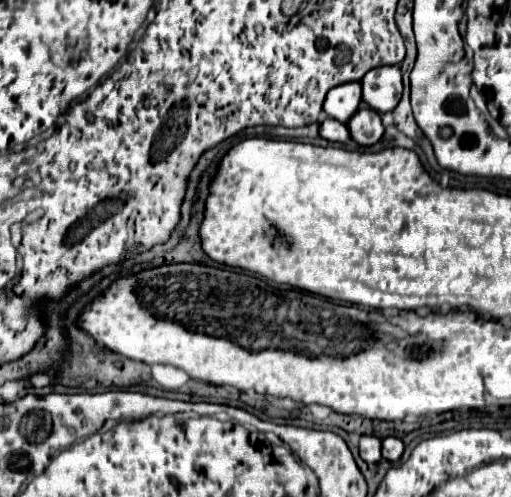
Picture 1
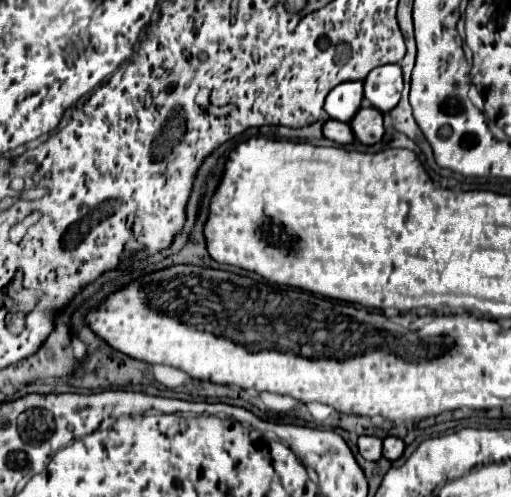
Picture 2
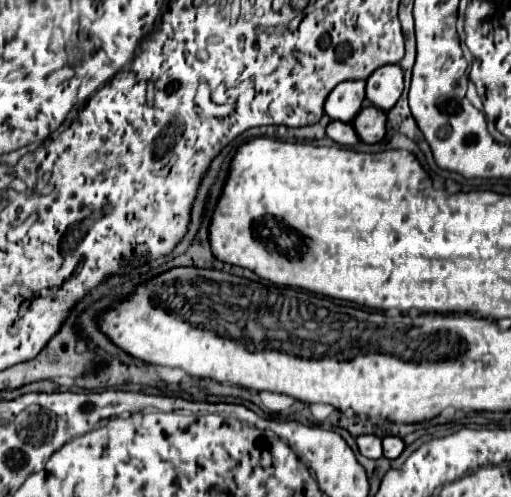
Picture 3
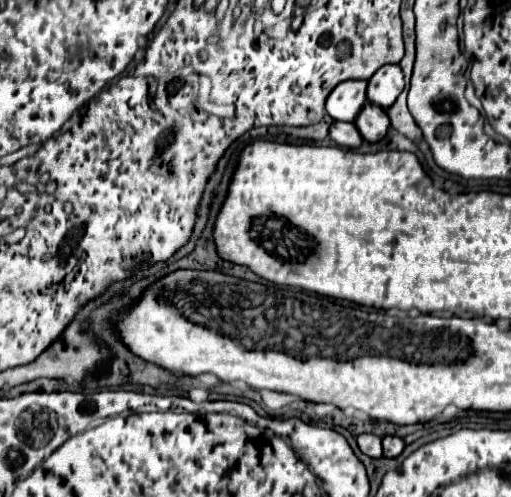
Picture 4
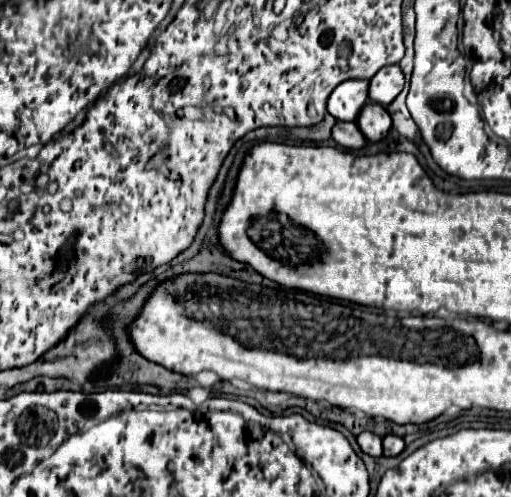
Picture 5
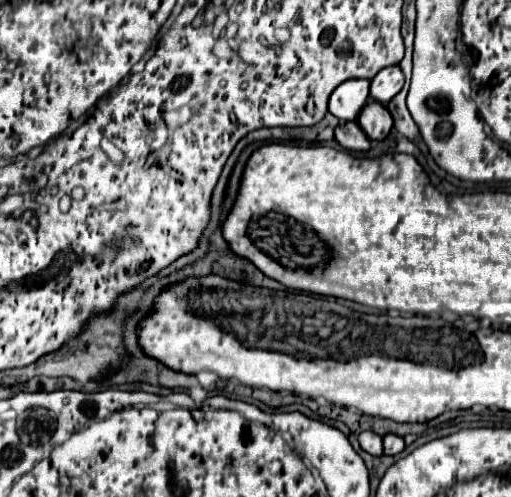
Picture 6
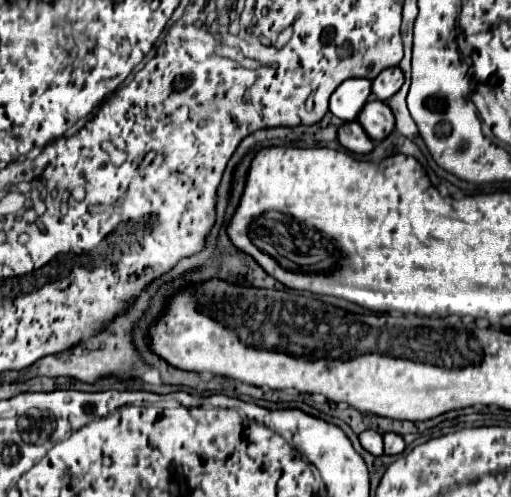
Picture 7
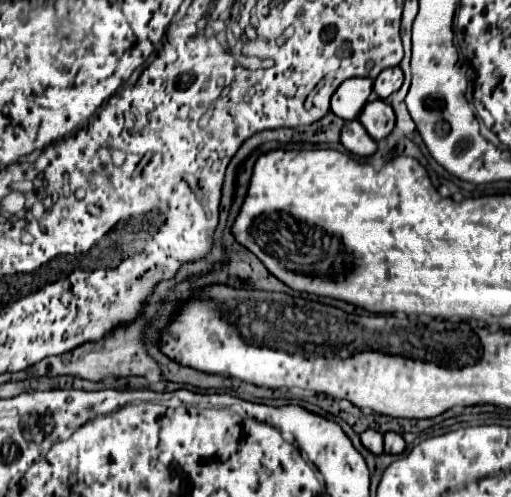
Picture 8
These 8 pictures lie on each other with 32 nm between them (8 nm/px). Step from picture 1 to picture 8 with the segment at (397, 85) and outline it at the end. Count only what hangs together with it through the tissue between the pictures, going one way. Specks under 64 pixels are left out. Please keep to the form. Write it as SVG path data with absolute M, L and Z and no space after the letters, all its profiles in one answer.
M398 66L388 68L384 72L380 72L380 76L374 80L374 92L380 100L386 100L390 94L394 94L396 90L400 90L404 82L404 74Z

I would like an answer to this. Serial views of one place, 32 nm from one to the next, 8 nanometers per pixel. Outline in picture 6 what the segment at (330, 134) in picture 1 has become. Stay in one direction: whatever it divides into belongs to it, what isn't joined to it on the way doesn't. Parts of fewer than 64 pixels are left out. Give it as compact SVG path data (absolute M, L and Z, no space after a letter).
M340 122L334 130L334 138L342 148L352 152L366 152L370 148L370 140L356 122Z

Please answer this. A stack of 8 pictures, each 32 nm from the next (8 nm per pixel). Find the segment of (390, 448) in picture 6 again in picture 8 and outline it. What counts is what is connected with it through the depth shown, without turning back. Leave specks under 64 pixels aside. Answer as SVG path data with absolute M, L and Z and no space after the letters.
M396 432L384 434L384 452L386 454L402 454L404 448L406 448L406 442L400 434L396 434Z

